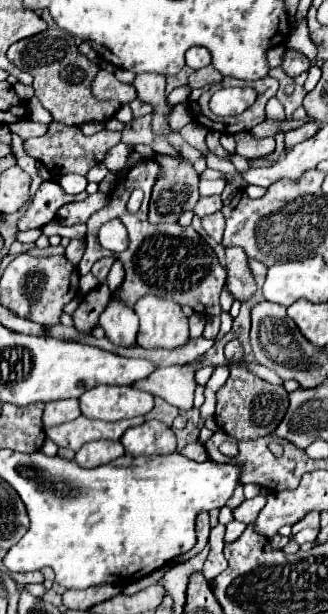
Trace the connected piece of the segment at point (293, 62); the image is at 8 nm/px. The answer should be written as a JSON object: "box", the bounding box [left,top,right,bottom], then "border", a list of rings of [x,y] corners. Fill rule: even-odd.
{"box":[282,49,310,77],"border":[[[288,49],[288,51],[284,53],[282,69],[286,71],[286,75],[290,75],[290,77],[298,77],[300,73],[304,73],[304,71],[310,69],[310,61],[308,61],[302,53],[296,53],[296,51]]]}

